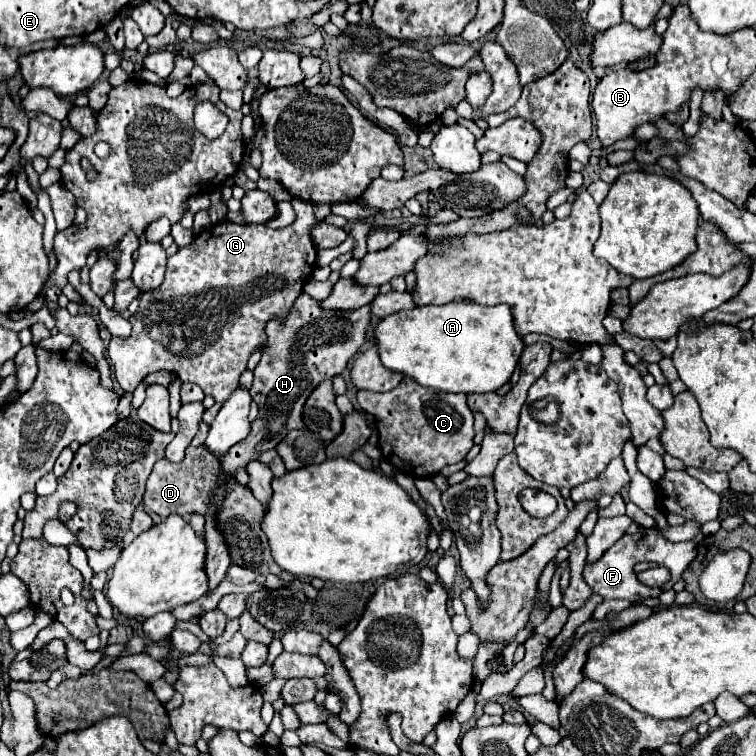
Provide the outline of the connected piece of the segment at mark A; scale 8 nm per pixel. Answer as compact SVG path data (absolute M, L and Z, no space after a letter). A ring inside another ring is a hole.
M449 302L445 306L415 306L395 312L375 326L375 344L385 368L411 376L421 386L441 392L493 392L513 374L523 352L507 304L479 306Z

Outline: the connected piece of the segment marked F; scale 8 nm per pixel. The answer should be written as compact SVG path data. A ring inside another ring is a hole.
M640 527L633 536L625 534L623 538L619 538L597 562L587 562L581 576L595 590L595 594L599 594L603 600L621 598L621 600L629 600L631 604L639 604L639 600L657 598L661 592L671 590L673 584L687 570L689 562L693 560L695 548L697 548L697 542L693 542L693 540L689 540L689 542L669 542L656 528ZM635 558L637 558L637 562L657 562L657 564L667 566L671 570L671 580L663 588L649 588L645 584L641 584L633 574Z

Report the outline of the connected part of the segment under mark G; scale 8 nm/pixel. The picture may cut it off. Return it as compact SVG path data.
M293 198L291 206L297 218L281 230L267 228L265 224L233 224L225 220L201 230L191 244L179 248L177 254L167 260L163 284L153 292L141 294L139 310L129 318L133 336L125 340L111 338L107 346L115 378L125 392L133 392L147 374L169 370L183 382L201 386L201 390L207 396L213 396L217 404L223 404L229 398L229 392L237 386L239 376L247 368L249 354L255 346L265 342L265 320L289 312L293 300L301 294L315 268L317 248L311 232L321 220L315 218L313 206L305 200Z

